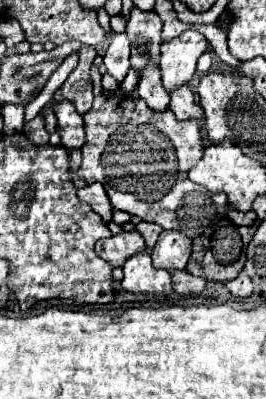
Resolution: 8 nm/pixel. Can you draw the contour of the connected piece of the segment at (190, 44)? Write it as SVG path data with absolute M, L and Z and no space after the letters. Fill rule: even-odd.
M186 30L178 38L162 44L160 72L166 92L174 92L176 88L190 82L196 72L196 62L206 50L208 42L196 30Z

